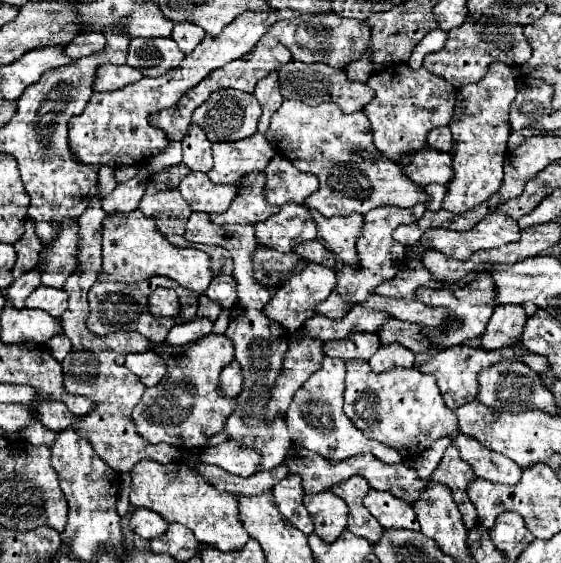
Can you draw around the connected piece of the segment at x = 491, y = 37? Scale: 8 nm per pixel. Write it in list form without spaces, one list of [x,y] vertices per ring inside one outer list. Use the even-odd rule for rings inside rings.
[[[490,19],[490,23],[486,25],[466,23],[462,27],[448,31],[448,41],[444,49],[438,53],[426,55],[424,67],[430,73],[446,77],[446,81],[450,81],[456,89],[460,89],[468,83],[476,83],[478,79],[482,79],[488,63],[492,61],[522,65],[526,63],[526,59],[530,59],[530,45],[526,43],[526,37],[522,35],[522,27],[516,23],[498,23],[498,19]]]

